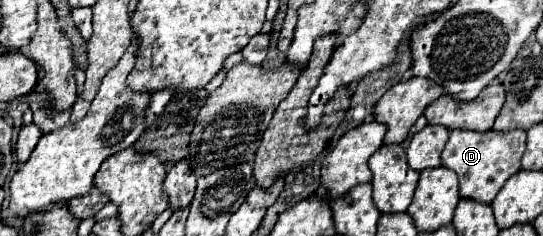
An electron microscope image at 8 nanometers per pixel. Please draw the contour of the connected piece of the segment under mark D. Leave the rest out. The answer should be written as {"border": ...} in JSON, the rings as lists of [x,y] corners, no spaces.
{"border":[[[452,130],[446,148],[442,150],[442,166],[458,174],[460,196],[470,198],[482,204],[492,204],[504,182],[520,170],[520,158],[526,148],[526,132],[514,130],[508,134],[502,132],[470,132],[470,130]]]}

